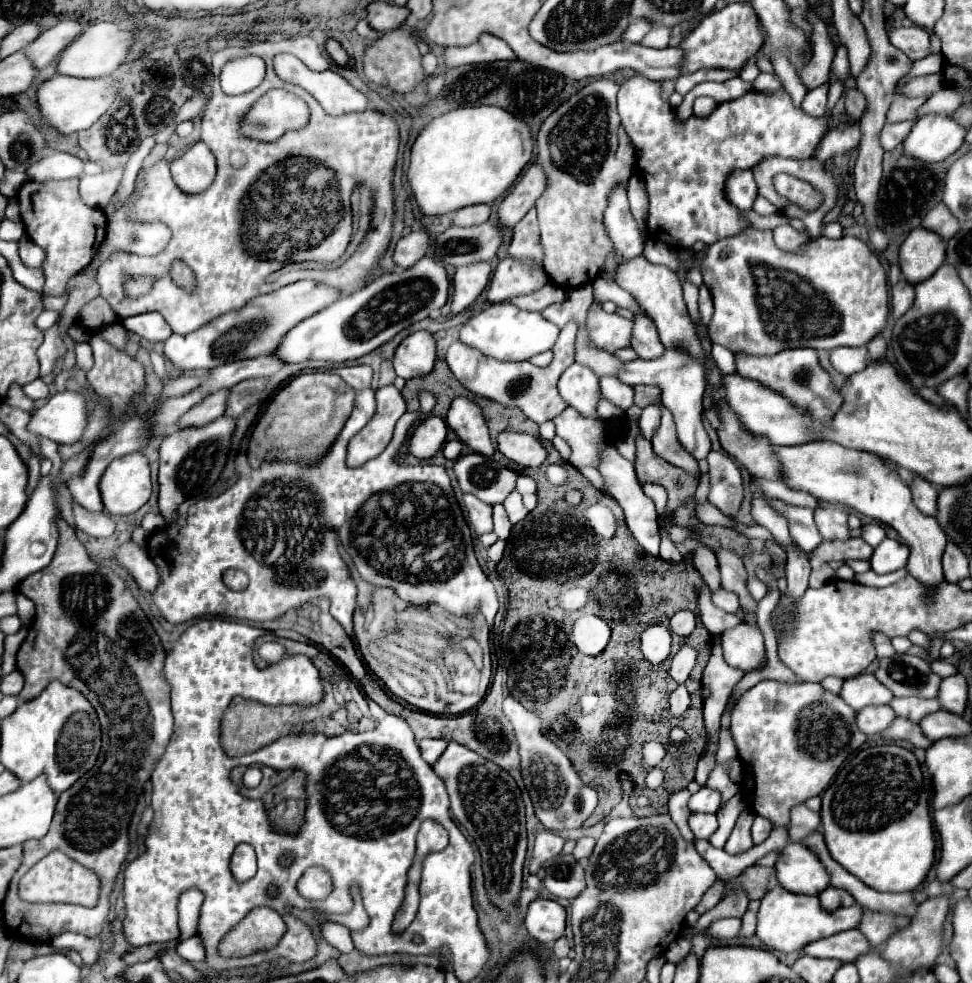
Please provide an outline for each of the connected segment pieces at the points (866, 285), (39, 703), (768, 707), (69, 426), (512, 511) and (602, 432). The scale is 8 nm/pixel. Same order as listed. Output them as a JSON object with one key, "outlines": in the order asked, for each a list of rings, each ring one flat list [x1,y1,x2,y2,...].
{"outlines":[[[749,227,733,237,725,237,713,243,701,263,701,273,703,283,709,287,715,301,715,313,707,331,709,339,711,343,719,343,731,349,733,353,743,351,751,355,771,355,795,347,863,347,885,327,889,315,889,297,885,293,887,273,877,255,861,239,855,237,819,237,807,245,805,259,803,253,795,255,777,249,771,229]],[[51,681,39,697,19,705,17,711,7,719,3,719,1,723,1,763,5,765,5,769,11,771,15,777,19,777,23,783,33,781,39,775,47,775,47,783,55,795,67,791,79,777,83,777,95,765,99,749,101,749,101,729,95,709,79,691,65,687,59,681]],[[761,681,749,689,735,705,731,713,731,735,737,745,737,755,745,765,741,795,749,809,767,817,775,827,789,827,789,809,797,803,805,803,809,797,821,795,837,775,841,763,861,749,867,735,855,725,857,713,845,705,845,701,819,683,789,685,781,681]],[[63,391,55,393,47,399,47,403,31,413,31,421,27,429,37,437,47,437,55,443,75,443,81,439,83,429,87,425,87,411,85,411,85,397,81,393]],[[513,489,511,493,509,493,509,497,505,499,505,509,507,509,507,517,509,517,509,521,515,525,515,523,519,523,529,511,525,509,525,505,523,505,523,501,521,501,521,495,519,495,519,491,517,489]],[[565,409,559,417,553,419,557,435,565,439,571,447,569,463,575,467,597,465,597,445,601,441,613,441,619,431,619,421,595,421,587,419,575,409]]]}

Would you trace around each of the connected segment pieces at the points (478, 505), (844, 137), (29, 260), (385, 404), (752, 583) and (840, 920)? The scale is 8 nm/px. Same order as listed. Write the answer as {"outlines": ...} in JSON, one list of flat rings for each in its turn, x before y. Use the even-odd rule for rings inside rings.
{"outlines":[[[465,495,465,505,467,505,467,513,469,513,469,521,475,529,477,535,493,531,493,519,491,519,491,505,479,501,473,495]],[[859,123,851,125,845,131,831,131,817,145,817,149,813,153,813,159,821,161,821,163,827,163,829,159,833,159,837,155,845,155,847,151,851,151,853,147,859,145,859,137,861,137]],[[23,237,19,239,19,257,23,265,29,265,31,269,41,269,45,253,39,245,35,245,35,241,31,241,29,237]],[[387,385,387,387,379,387,377,389,377,413,373,415,373,419,365,425,363,431,359,431,351,441,349,441,349,449,347,449,347,465,363,465,365,461,377,457,391,441,393,437,393,429,395,429,395,423,399,421,399,417,407,411,407,405,405,405,405,399,401,395,401,391,393,385]],[[747,577,747,589,749,589,749,593,759,601,759,599,763,599,763,595,767,593,767,587,763,587,761,585,761,581,759,579,755,579,755,577]],[[777,885,761,899,761,907,757,913,757,919,759,919,757,937,767,949,775,949,781,953,793,953,793,951,801,951,811,941,819,941,833,933,859,927,861,917,863,917,863,909,859,905,841,907,833,913,827,913,819,907,817,897,793,895,793,893,787,893,785,889,779,889]]]}

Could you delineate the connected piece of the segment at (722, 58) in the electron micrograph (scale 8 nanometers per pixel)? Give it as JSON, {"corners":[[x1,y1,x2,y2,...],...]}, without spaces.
{"corners":[[731,3,721,11,707,15,695,31,681,43,685,51,683,73,695,73,699,69,741,69,763,45,765,31,751,3]]}

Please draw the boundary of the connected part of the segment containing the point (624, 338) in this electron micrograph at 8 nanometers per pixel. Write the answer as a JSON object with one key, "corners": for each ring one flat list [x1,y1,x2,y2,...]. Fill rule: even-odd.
{"corners":[[593,307,587,317,591,339,605,351,615,353,619,349,631,347,631,329,633,321,619,317,617,313,609,315,601,307]]}

